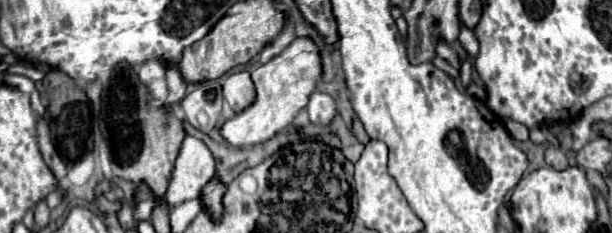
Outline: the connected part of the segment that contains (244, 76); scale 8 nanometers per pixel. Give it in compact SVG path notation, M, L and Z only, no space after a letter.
M235 72L223 82L223 94L233 112L243 112L255 102L255 86L249 72Z

